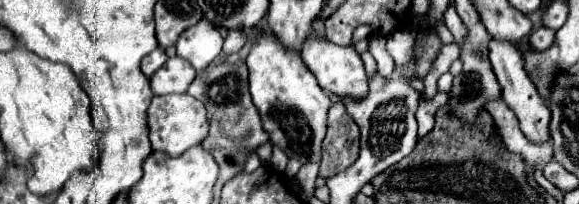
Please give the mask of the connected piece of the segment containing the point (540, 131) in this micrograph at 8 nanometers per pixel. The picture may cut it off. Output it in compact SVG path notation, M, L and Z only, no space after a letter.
M492 37L490 39L490 45L488 45L488 51L490 51L490 65L494 69L494 75L498 77L498 83L502 87L502 99L508 103L508 107L516 113L518 121L520 121L520 129L524 131L524 135L534 141L534 143L540 143L540 141L548 141L550 135L548 135L548 123L550 123L550 109L546 107L546 103L542 101L542 97L538 95L536 91L536 85L532 83L532 79L528 77L528 73L524 71L524 59L522 59L522 53L510 43L510 41L502 41L502 39L496 39Z

